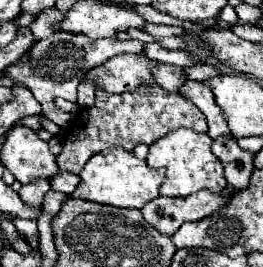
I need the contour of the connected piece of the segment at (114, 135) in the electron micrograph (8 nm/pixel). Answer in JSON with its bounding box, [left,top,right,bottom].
[56,84,208,174]

